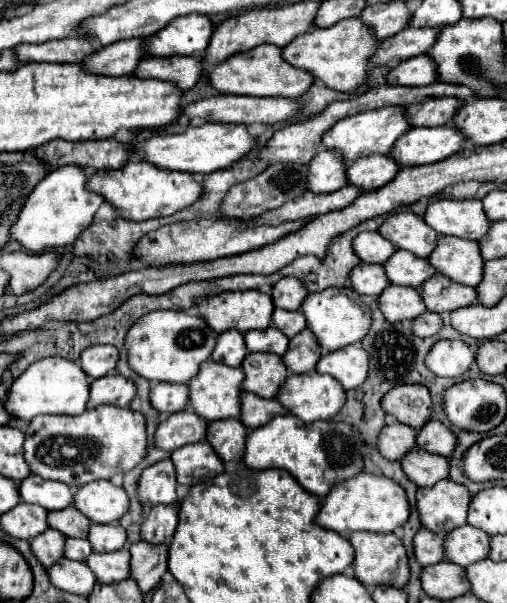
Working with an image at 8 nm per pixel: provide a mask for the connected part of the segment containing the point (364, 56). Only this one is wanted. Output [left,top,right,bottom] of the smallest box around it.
[282,19,376,93]

